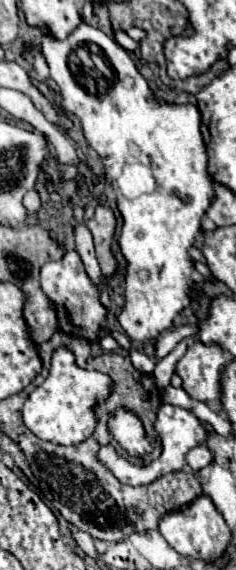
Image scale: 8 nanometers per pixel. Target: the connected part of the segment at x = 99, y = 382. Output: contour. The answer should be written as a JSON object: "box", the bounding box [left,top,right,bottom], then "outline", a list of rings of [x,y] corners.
{"box":[24,348,114,446],"outline":[[[58,348],[52,354],[52,368],[46,382],[40,388],[32,390],[24,402],[24,424],[42,440],[64,446],[80,444],[92,436],[98,424],[94,408],[108,400],[112,390],[114,382],[110,376],[106,376],[104,372],[86,372],[84,368],[76,368],[74,354],[66,348]]]}

